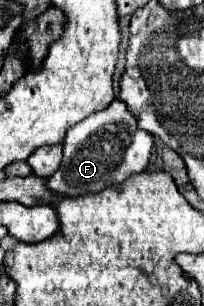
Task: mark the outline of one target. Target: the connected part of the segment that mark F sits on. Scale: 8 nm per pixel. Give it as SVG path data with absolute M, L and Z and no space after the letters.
M114 99L108 109L90 115L66 133L62 163L58 171L46 179L46 187L52 193L58 193L58 197L80 197L102 191L108 185L118 185L148 167L152 145L152 135L138 127L136 119L126 109L126 103Z

